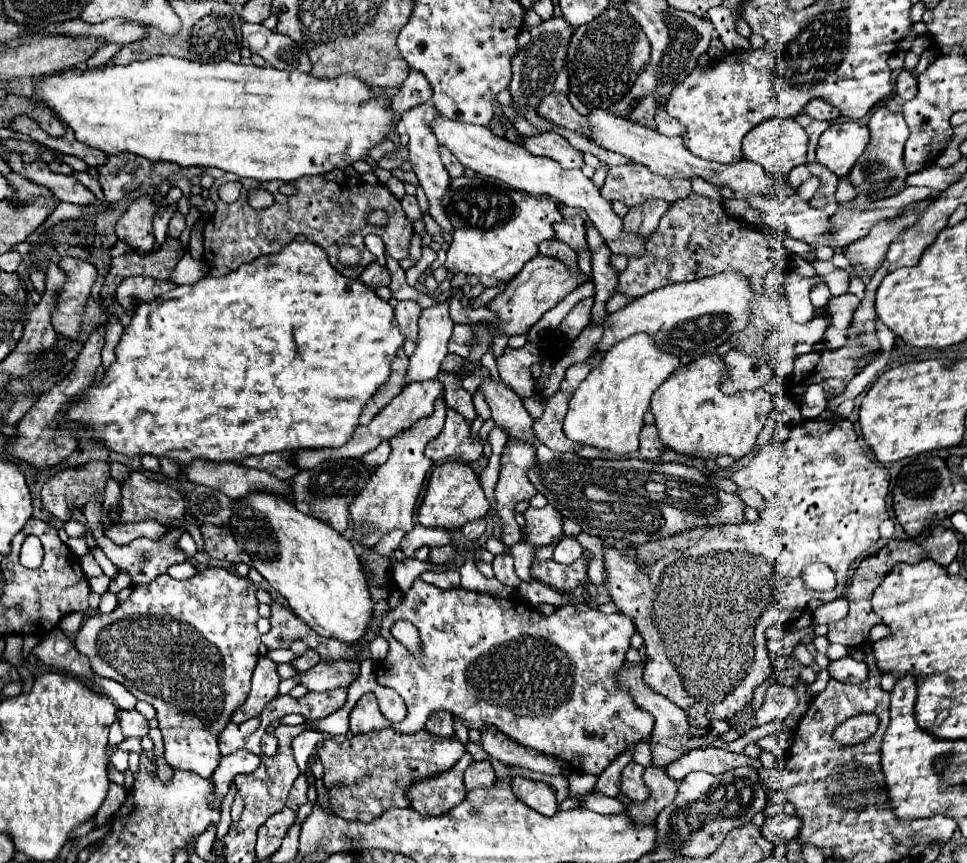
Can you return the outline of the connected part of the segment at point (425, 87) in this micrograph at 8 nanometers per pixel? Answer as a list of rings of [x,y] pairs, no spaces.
[[[411,69],[409,77],[401,85],[399,97],[393,97],[393,103],[395,103],[395,109],[401,115],[403,111],[407,111],[407,109],[411,109],[419,103],[427,103],[431,99],[431,95],[433,95],[433,91],[431,91],[431,85],[427,83],[425,75],[421,71]]]

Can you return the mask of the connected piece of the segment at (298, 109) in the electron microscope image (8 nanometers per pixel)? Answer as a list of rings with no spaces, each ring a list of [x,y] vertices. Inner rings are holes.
[[[157,55],[155,59],[147,61],[135,61],[131,65],[107,65],[101,69],[67,69],[63,73],[57,73],[45,81],[37,83],[37,91],[33,93],[33,99],[39,99],[43,105],[49,105],[59,119],[69,125],[75,131],[75,137],[95,149],[101,149],[105,153],[119,153],[119,151],[129,151],[135,155],[141,155],[151,161],[171,161],[181,167],[191,167],[191,165],[201,165],[201,167],[219,167],[223,171],[235,173],[239,177],[251,177],[257,181],[273,181],[281,179],[285,183],[301,179],[305,175],[325,175],[335,169],[345,169],[351,167],[355,161],[363,161],[369,157],[373,147],[379,147],[389,141],[389,135],[395,129],[395,109],[389,99],[383,99],[381,95],[375,95],[373,89],[357,79],[355,75],[339,75],[333,79],[327,77],[313,77],[309,73],[301,71],[279,71],[275,67],[255,67],[255,65],[245,65],[245,63],[231,63],[231,61],[219,61],[219,63],[197,63],[197,61],[187,61],[171,55]]]

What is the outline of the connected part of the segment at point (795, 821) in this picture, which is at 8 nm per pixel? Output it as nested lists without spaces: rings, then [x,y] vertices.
[[[787,813],[767,817],[763,827],[761,827],[763,837],[767,837],[773,845],[787,843],[789,839],[797,837],[799,831],[801,831],[801,817],[799,815],[787,815]]]

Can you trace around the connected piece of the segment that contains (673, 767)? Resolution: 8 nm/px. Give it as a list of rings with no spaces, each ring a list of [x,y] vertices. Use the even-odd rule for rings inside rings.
[[[705,747],[705,749],[695,749],[683,755],[681,759],[673,761],[667,765],[667,773],[671,773],[677,781],[681,781],[685,775],[693,771],[707,771],[707,773],[723,773],[741,765],[749,765],[755,769],[761,769],[761,761],[747,757],[745,753],[733,753],[721,747]]]

